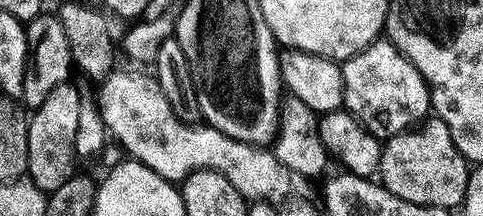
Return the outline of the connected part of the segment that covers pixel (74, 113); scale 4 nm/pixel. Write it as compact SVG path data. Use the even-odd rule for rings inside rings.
M73 83L60 85L47 95L47 99L43 99L38 109L32 110L29 117L27 177L35 187L39 187L47 195L63 187L63 183L67 183L67 179L74 176L76 169L73 168L79 163L75 135L79 131L79 107L82 96L82 90L77 90Z

